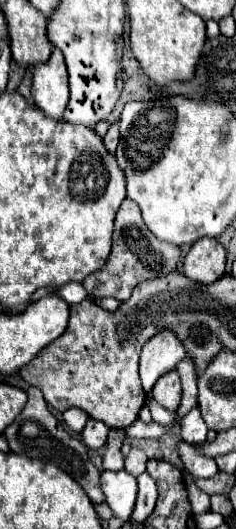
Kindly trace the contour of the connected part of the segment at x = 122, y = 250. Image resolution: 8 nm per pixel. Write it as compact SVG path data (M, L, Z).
M126 197L120 205L118 215L116 215L112 253L110 253L106 265L100 271L86 277L82 281L82 285L86 287L88 295L94 299L116 297L118 301L126 301L126 297L130 297L132 289L138 283L152 279L152 277L158 277L158 275L168 275L170 271L174 271L180 261L180 255L182 255L182 251L178 245L170 245L170 243L154 237L154 233L146 227L138 205Z

